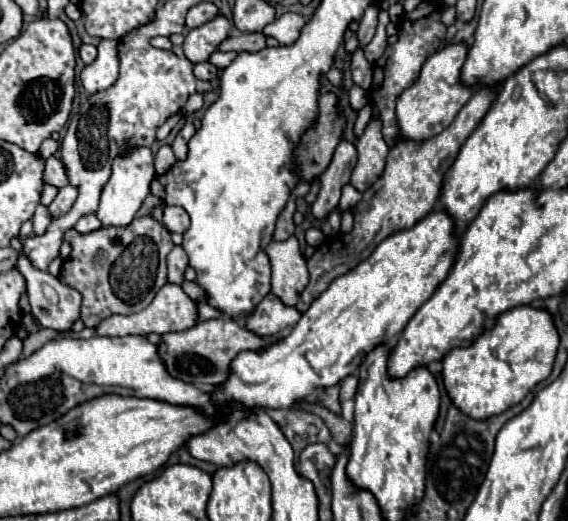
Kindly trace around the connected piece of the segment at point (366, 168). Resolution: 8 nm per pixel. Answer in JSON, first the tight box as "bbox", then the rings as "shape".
{"bbox":[350,120,388,192],"shape":[[[372,120],[366,126],[364,134],[356,140],[356,150],[358,150],[358,164],[352,170],[350,184],[356,190],[364,192],[368,186],[372,186],[380,178],[384,170],[384,160],[388,154],[388,146],[382,138],[378,120]]]}

